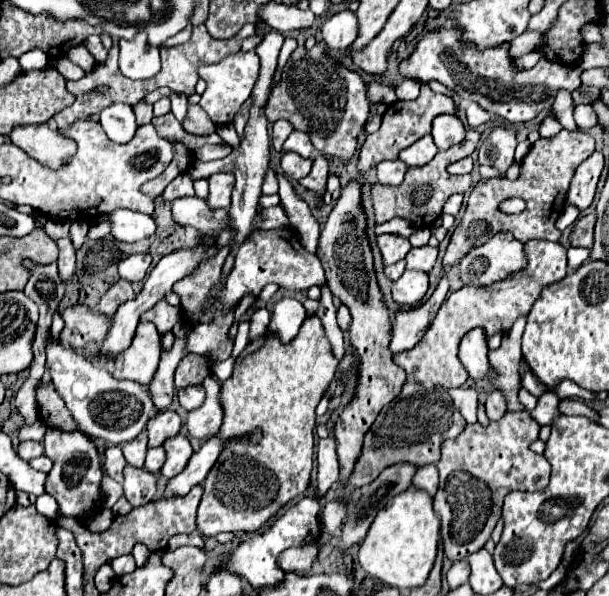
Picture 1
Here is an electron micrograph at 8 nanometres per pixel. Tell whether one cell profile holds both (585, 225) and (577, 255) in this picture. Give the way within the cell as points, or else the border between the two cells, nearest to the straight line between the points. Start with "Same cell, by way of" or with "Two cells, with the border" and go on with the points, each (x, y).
Two cells, with the border (572, 246), (591, 249)

